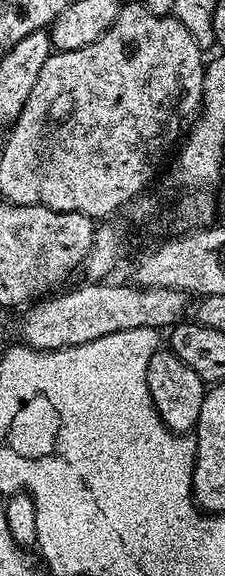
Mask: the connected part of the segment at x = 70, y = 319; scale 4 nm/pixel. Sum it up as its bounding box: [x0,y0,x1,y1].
[20,280,191,350]

